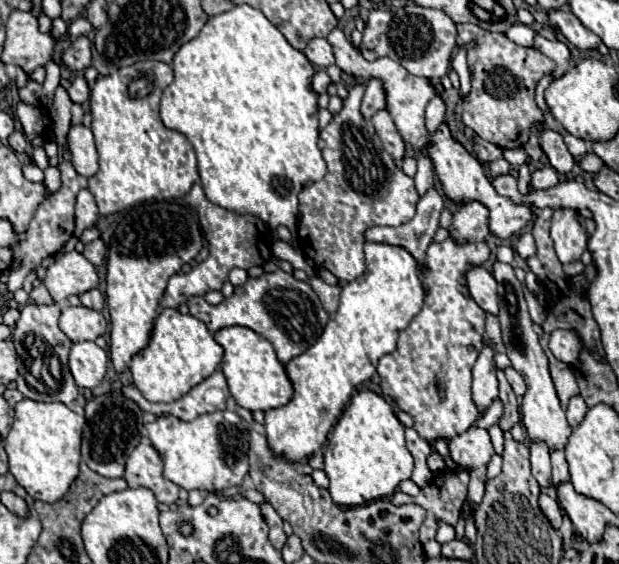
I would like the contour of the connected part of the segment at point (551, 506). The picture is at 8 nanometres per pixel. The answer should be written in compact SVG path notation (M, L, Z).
M546 492L540 494L540 500L538 500L538 502L540 502L542 512L548 516L550 524L558 530L560 524L562 524L562 514L560 514L560 506L558 506L558 502L556 502L554 498L550 498Z

